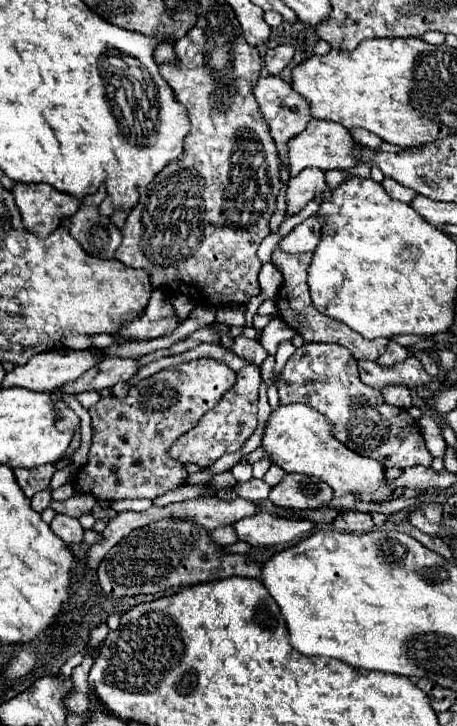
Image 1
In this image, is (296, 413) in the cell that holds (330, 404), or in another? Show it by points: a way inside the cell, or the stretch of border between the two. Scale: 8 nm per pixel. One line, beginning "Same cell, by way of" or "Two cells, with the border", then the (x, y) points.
Two cells, with the border (280, 405), (306, 404), (306, 406), (321, 412), (333, 426), (332, 436), (356, 453)

